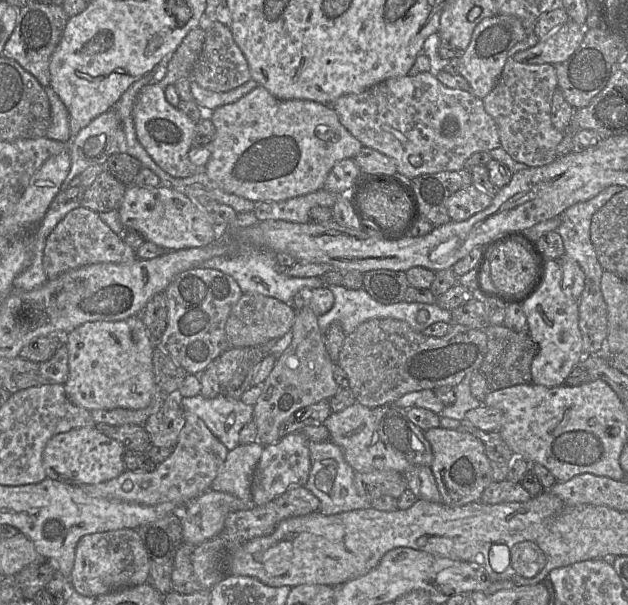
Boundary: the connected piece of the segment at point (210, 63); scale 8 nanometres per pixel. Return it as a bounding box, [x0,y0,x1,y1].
[189,21,251,92]

